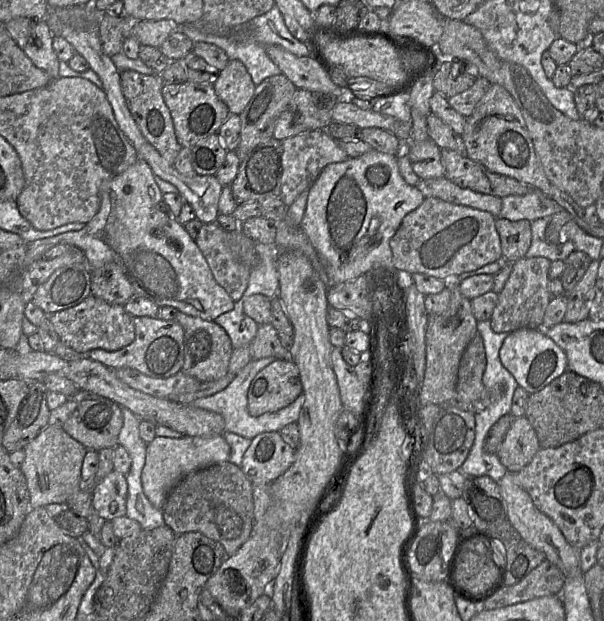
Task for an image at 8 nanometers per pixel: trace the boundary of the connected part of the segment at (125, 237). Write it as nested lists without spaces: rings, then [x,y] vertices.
[[[138,159],[124,172],[104,182],[99,190],[97,214],[78,231],[67,231],[26,244],[23,268],[43,258],[44,253],[58,244],[81,249],[91,270],[108,262],[118,264],[134,293],[159,307],[170,306],[179,312],[206,321],[231,311],[234,301],[214,279],[201,250],[169,208],[163,207],[163,193],[154,180],[151,167]]]

